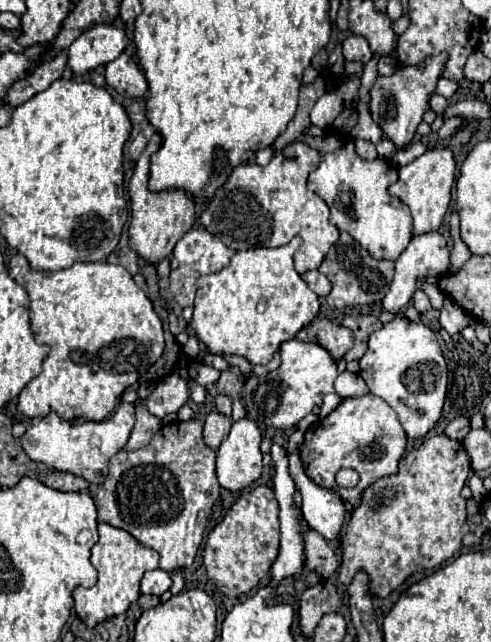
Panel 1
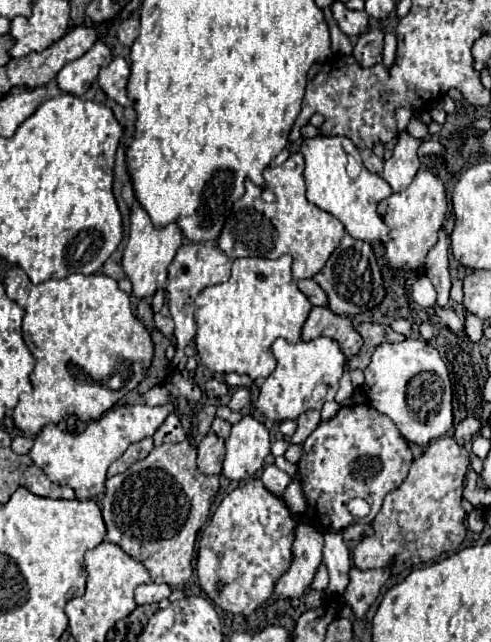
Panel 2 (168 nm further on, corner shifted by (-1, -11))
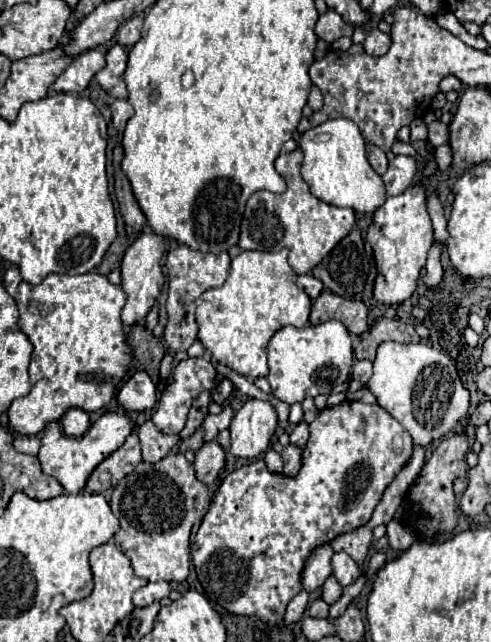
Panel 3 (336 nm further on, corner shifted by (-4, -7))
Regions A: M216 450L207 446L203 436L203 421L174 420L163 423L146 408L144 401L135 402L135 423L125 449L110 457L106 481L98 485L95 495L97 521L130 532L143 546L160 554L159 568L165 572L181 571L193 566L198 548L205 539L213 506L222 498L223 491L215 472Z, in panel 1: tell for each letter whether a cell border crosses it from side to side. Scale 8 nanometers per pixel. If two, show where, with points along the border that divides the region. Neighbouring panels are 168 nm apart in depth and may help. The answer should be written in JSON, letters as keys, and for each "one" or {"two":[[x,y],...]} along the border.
{"A":{"two":[[163,423],[145,445],[138,449],[124,449]]}}

